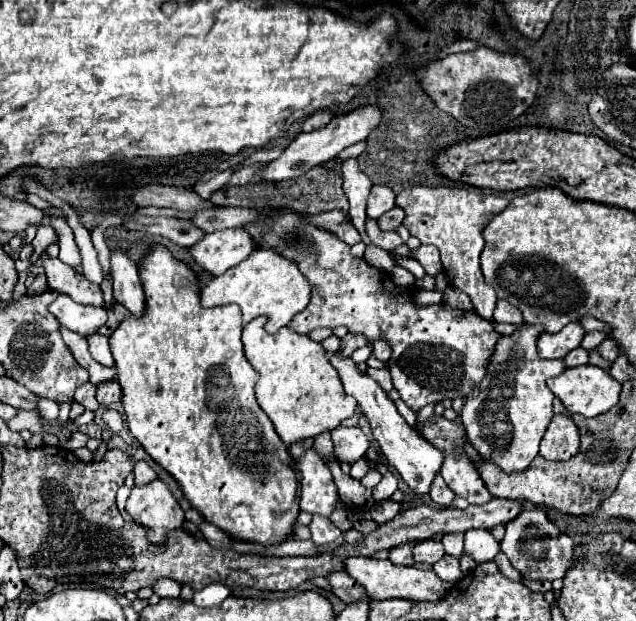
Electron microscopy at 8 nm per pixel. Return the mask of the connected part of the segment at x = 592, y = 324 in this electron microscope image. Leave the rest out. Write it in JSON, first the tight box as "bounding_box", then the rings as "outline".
{"bounding_box":[578,317,610,337],"outline":[[[586,317],[586,319],[578,319],[580,325],[584,325],[584,331],[590,333],[590,331],[600,331],[600,333],[606,333],[610,337],[610,325],[604,325],[592,317]]]}

